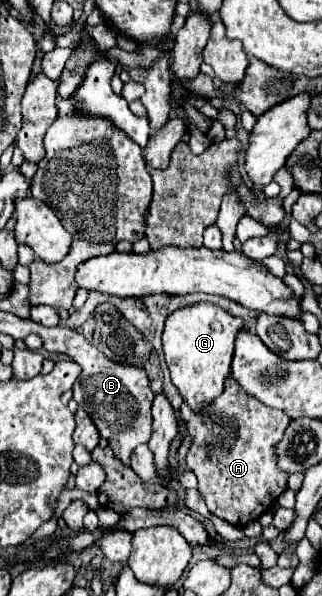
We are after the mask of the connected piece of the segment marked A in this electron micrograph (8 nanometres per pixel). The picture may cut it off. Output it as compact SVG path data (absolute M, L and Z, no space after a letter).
M227 378L225 392L203 416L183 404L177 418L187 420L193 436L187 466L197 476L199 492L215 516L235 526L245 526L257 520L287 490L287 474L277 470L273 444L281 440L291 418L247 396L233 378Z

